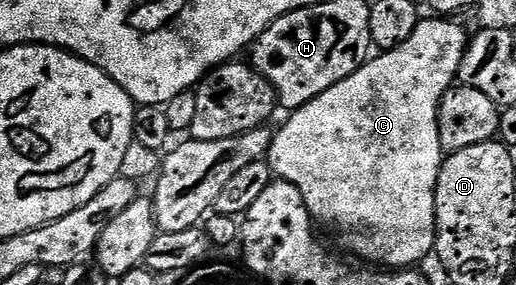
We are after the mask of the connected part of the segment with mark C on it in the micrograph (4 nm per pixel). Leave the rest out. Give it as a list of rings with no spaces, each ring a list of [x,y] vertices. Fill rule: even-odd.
[[[446,16],[429,17],[430,18],[423,17],[421,21],[419,21],[416,32],[412,32],[412,36],[408,36],[408,40],[404,40],[404,44],[400,44],[391,50],[381,51],[381,53],[377,55],[379,58],[377,58],[377,56],[371,57],[364,63],[364,65],[361,66],[360,69],[358,69],[356,72],[352,72],[352,76],[348,76],[344,80],[340,80],[340,84],[336,84],[332,88],[328,88],[328,92],[320,92],[320,96],[316,96],[311,102],[301,106],[299,110],[293,111],[293,113],[289,115],[290,119],[288,119],[282,127],[277,127],[277,129],[274,130],[274,139],[270,145],[270,152],[268,155],[271,171],[273,171],[273,173],[277,175],[281,181],[291,182],[291,184],[293,184],[293,186],[300,192],[300,196],[304,196],[304,204],[308,208],[310,217],[314,219],[315,223],[322,225],[323,222],[324,225],[331,226],[331,228],[334,230],[339,230],[339,232],[342,233],[343,240],[346,241],[347,248],[350,249],[352,253],[359,254],[360,257],[367,258],[367,260],[370,261],[367,263],[377,264],[382,268],[417,267],[419,265],[418,261],[420,261],[426,253],[429,255],[434,249],[434,239],[436,237],[436,227],[434,225],[434,201],[436,200],[436,184],[438,183],[438,173],[440,172],[440,168],[442,167],[442,163],[444,161],[444,151],[442,145],[440,144],[440,128],[438,127],[438,109],[440,108],[440,104],[442,103],[442,98],[444,95],[448,93],[455,85],[456,79],[458,77],[458,69],[464,60],[464,52],[466,51],[466,44],[468,41],[468,33],[466,34],[465,28],[462,27],[460,23],[454,22],[458,20],[451,20]]]

